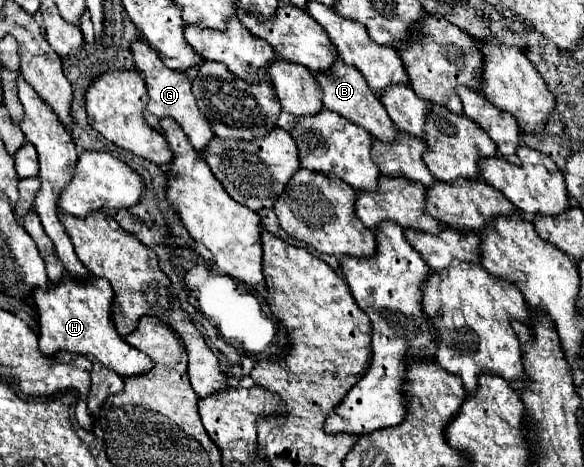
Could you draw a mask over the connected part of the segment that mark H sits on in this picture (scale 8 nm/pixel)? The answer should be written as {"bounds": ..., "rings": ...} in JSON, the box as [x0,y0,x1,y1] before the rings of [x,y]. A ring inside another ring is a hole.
{"bounds":[32,274,152,378],"rings":[[[64,274],[56,284],[48,282],[48,288],[34,288],[32,300],[38,312],[38,344],[42,354],[54,356],[60,350],[68,350],[92,356],[122,378],[144,374],[152,368],[152,360],[146,354],[140,354],[140,350],[128,346],[116,332],[110,320],[114,292],[106,278],[90,274],[86,280],[78,280]]]}

